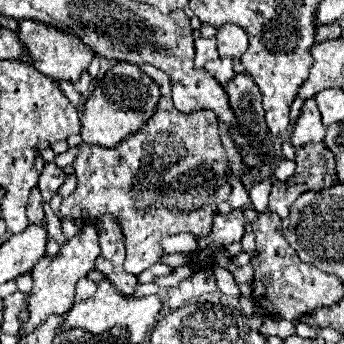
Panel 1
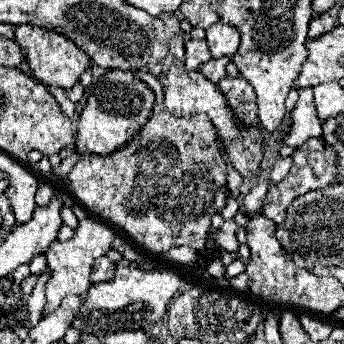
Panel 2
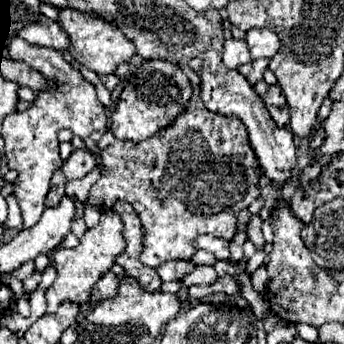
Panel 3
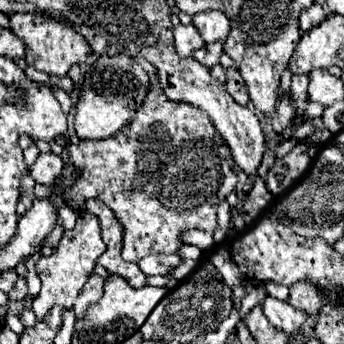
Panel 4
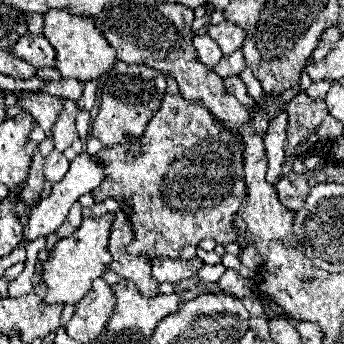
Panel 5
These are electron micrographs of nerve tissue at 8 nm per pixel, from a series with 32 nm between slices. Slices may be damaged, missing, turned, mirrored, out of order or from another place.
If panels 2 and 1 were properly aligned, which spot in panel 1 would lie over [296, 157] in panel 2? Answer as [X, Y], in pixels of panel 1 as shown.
[301, 158]

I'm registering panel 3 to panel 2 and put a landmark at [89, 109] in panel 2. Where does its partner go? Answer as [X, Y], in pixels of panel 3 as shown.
[124, 95]

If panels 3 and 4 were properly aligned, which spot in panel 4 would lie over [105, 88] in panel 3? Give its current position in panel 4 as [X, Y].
[62, 89]

